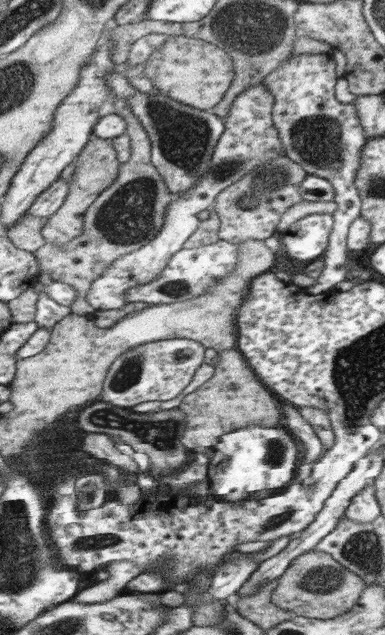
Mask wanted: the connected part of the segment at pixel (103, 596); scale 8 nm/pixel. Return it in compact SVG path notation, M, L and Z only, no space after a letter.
M119 562L119 564L111 564L107 568L109 578L105 582L93 582L93 590L81 590L79 596L75 596L75 604L107 604L109 600L113 600L119 592L123 592L127 588L127 584L139 576L141 572L137 568L133 568L129 562Z

